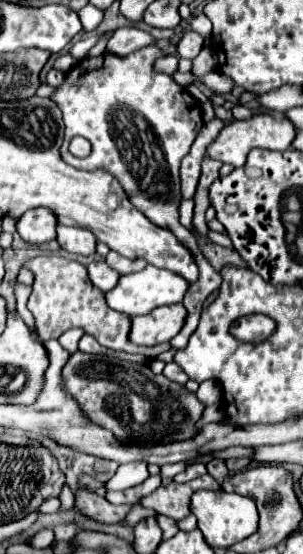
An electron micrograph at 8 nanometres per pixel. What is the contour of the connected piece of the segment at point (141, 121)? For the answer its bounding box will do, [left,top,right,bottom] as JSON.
[49,45,221,349]

